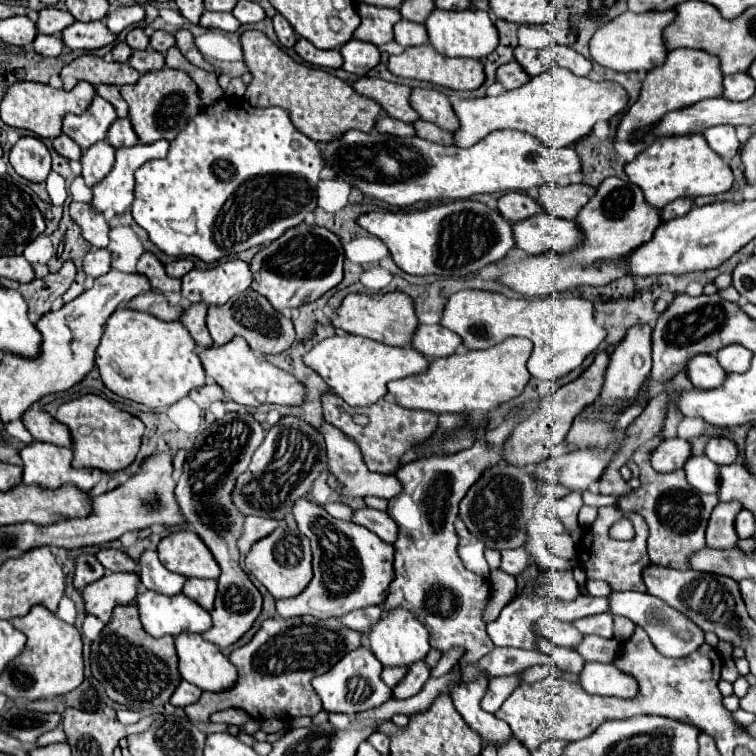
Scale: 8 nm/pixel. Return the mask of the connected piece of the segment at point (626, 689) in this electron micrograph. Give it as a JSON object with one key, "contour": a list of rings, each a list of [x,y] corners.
{"contour":[[[585,663],[581,671],[581,687],[587,693],[595,695],[613,695],[613,697],[635,697],[639,691],[637,681],[629,675],[619,671],[611,663]]]}

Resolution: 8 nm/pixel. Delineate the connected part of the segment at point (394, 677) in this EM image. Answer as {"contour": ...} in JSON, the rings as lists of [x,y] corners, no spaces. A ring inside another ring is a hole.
{"contour":[[[391,667],[391,669],[383,669],[383,673],[381,673],[381,677],[383,677],[383,681],[393,689],[403,677],[405,677],[405,671],[407,669],[399,669],[399,667]]]}

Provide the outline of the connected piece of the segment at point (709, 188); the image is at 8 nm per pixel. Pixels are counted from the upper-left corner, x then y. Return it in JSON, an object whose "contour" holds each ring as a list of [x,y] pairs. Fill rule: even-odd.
{"contour":[[[701,133],[657,137],[643,153],[635,157],[635,161],[625,165],[625,173],[633,185],[641,187],[645,201],[657,209],[679,197],[695,199],[703,195],[719,195],[729,191],[733,185],[733,173],[729,165],[709,149]]]}

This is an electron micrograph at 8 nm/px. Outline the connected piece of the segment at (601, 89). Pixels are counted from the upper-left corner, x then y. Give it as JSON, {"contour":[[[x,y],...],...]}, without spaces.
{"contour":[[[549,69],[537,77],[531,77],[529,83],[521,85],[519,89],[507,91],[499,97],[479,97],[479,99],[465,99],[465,101],[455,101],[453,109],[461,121],[459,131],[455,131],[455,145],[459,147],[471,147],[475,141],[481,141],[487,133],[495,129],[515,129],[515,131],[525,131],[531,133],[533,137],[541,139],[545,145],[551,147],[569,147],[577,143],[579,139],[587,137],[597,121],[609,121],[617,113],[621,113],[627,107],[629,95],[627,91],[613,81],[591,81],[589,77],[577,77],[569,69]]]}

